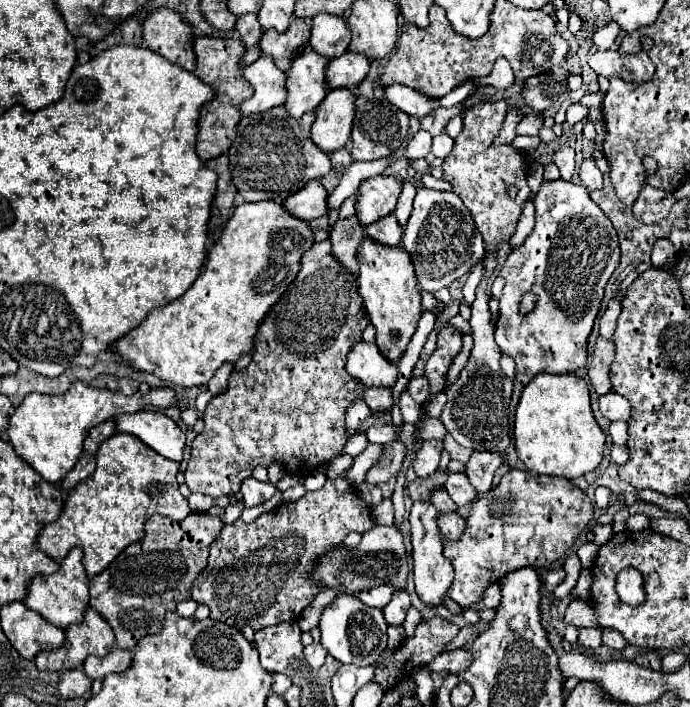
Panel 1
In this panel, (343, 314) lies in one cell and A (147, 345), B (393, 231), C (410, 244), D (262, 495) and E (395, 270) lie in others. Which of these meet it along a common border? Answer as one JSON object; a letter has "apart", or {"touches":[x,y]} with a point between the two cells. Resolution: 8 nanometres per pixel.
{"A":{"touches":[280,299]},"B":"apart","C":"apart","D":{"touches":[243,481]},"E":{"touches":[362,299]}}

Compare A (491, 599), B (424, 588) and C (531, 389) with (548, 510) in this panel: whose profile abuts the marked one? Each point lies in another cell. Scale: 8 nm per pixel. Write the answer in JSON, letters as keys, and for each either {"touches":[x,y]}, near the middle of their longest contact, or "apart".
{"A":{"touches":[483,593]},"B":{"touches":[451,565]},"C":{"touches":[547,474]}}

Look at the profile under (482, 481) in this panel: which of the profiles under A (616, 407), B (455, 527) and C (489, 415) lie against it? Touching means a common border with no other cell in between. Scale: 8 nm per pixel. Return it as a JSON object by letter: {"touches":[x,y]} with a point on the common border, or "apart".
{"A":"apart","B":"apart","C":{"touches":[488,451]}}

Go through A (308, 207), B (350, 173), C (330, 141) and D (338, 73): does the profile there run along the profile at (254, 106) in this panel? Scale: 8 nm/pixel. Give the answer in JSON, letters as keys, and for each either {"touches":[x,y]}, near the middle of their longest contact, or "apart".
{"A":"apart","B":"apart","C":"apart","D":"apart"}

